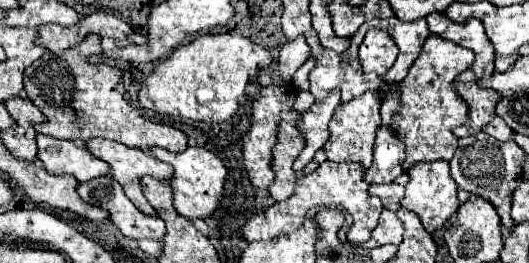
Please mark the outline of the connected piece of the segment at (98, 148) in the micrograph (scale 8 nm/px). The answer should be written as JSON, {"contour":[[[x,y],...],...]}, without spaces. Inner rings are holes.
{"contour":[[[91,139],[91,141],[87,141],[87,149],[95,157],[99,157],[99,159],[103,159],[103,161],[107,161],[111,165],[111,177],[123,187],[125,195],[135,203],[135,207],[139,211],[143,211],[143,213],[147,213],[151,217],[157,217],[155,209],[147,203],[147,199],[145,199],[145,195],[141,191],[141,177],[151,175],[151,177],[161,179],[161,181],[167,183],[171,179],[171,165],[167,165],[167,163],[163,163],[163,161],[151,157],[151,155],[145,155],[145,151],[141,151],[141,149],[133,149],[133,147],[127,147],[127,145],[121,145],[117,141],[109,141],[109,139]]]}

